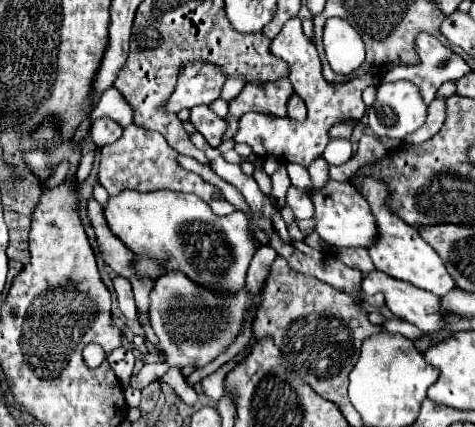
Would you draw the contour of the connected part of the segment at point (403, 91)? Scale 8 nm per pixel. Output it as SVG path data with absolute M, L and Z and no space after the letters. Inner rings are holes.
M400 80L392 84L380 84L376 92L376 100L368 110L368 124L372 132L378 138L398 138L404 140L408 134L412 134L416 128L420 128L426 120L426 104L420 96L418 86L414 86L410 80Z

